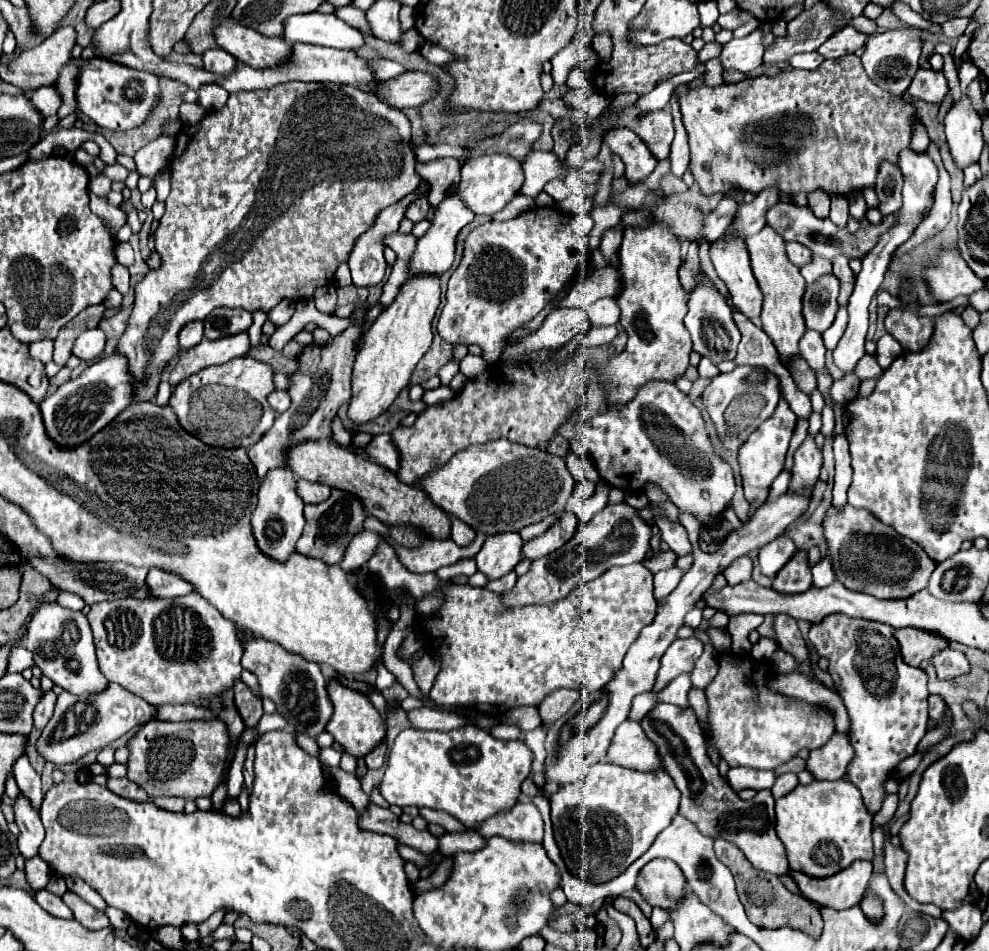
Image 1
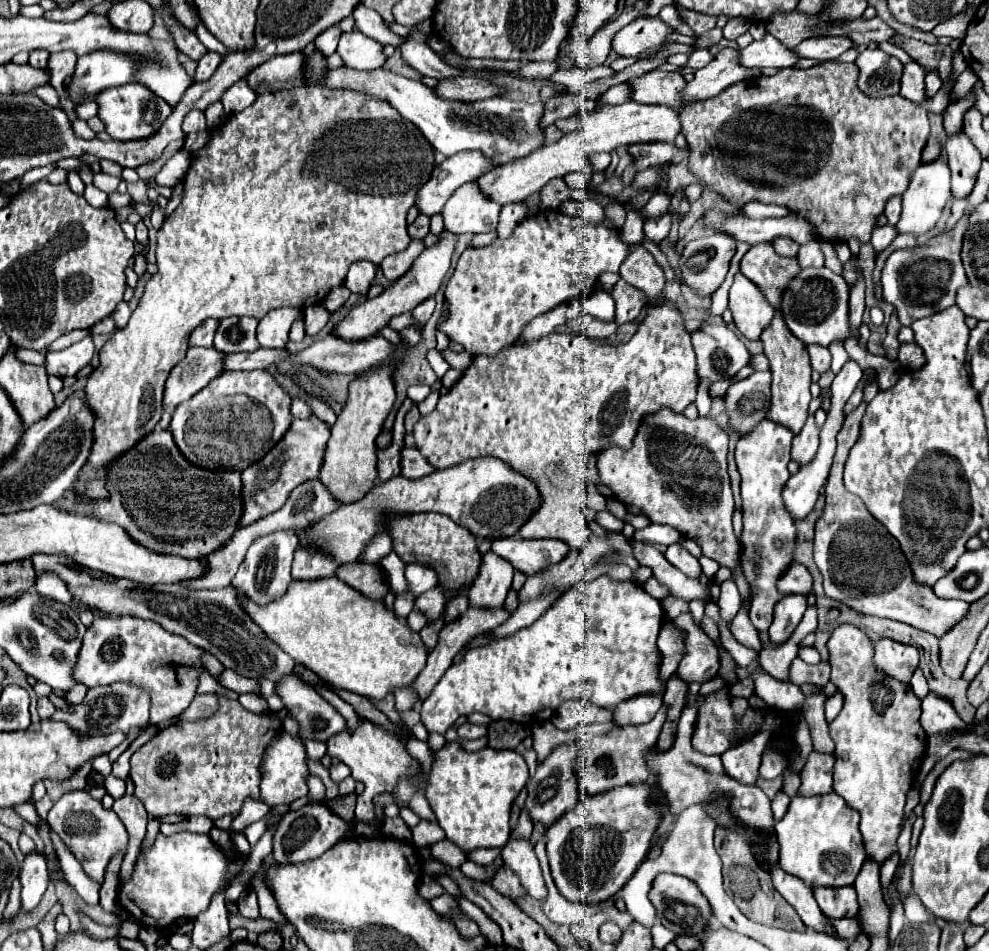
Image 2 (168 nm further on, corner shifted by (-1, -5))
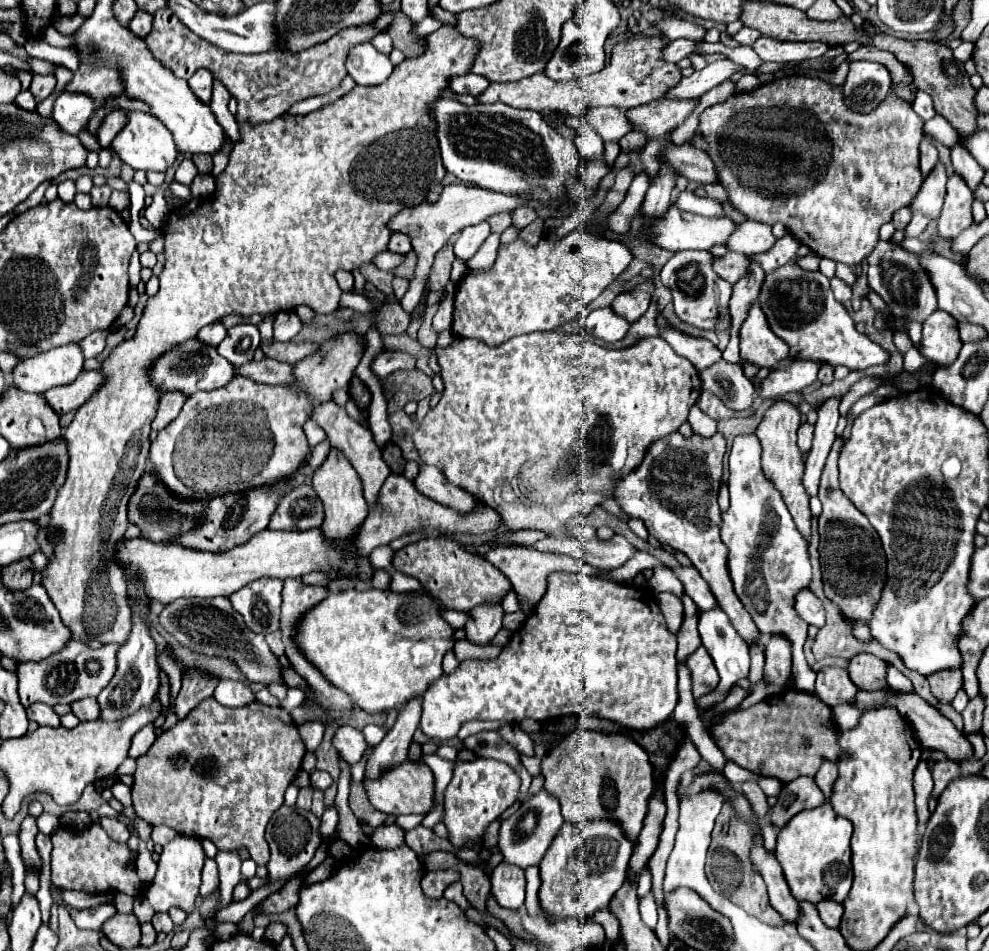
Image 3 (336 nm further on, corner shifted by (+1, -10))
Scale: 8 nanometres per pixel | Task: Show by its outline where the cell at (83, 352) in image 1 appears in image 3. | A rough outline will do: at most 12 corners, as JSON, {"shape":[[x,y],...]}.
{"shape":[[79,345],[21,359],[13,387],[45,393],[83,369]]}

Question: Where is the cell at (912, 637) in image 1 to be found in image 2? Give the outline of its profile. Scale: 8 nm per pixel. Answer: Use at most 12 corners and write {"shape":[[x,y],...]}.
{"shape":[[883,638],[875,666],[909,682],[919,666],[915,646]]}

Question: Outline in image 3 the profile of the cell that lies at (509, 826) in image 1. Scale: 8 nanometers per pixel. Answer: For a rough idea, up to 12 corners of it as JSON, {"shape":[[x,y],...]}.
{"shape":[[499,863],[491,897],[505,909],[525,903],[525,873]]}

